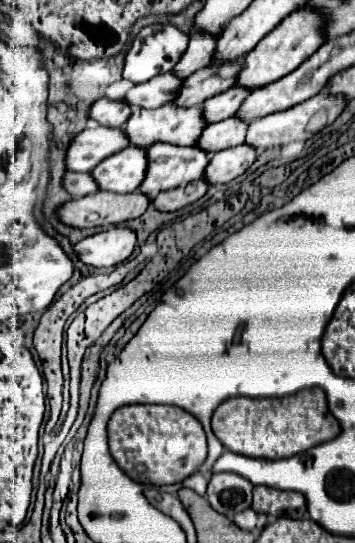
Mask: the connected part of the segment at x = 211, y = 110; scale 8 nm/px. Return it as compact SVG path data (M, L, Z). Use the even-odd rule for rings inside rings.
M228 88L226 92L220 92L212 98L208 98L202 106L202 118L206 124L216 124L216 122L222 122L230 116L234 116L236 108L240 108L242 104L242 98L246 100L250 92L242 92L240 88Z

